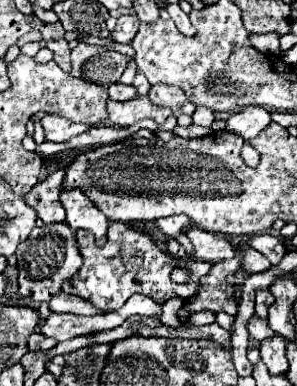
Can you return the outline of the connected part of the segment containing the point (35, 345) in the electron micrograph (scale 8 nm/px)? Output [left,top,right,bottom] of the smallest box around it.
[29,332,57,350]

